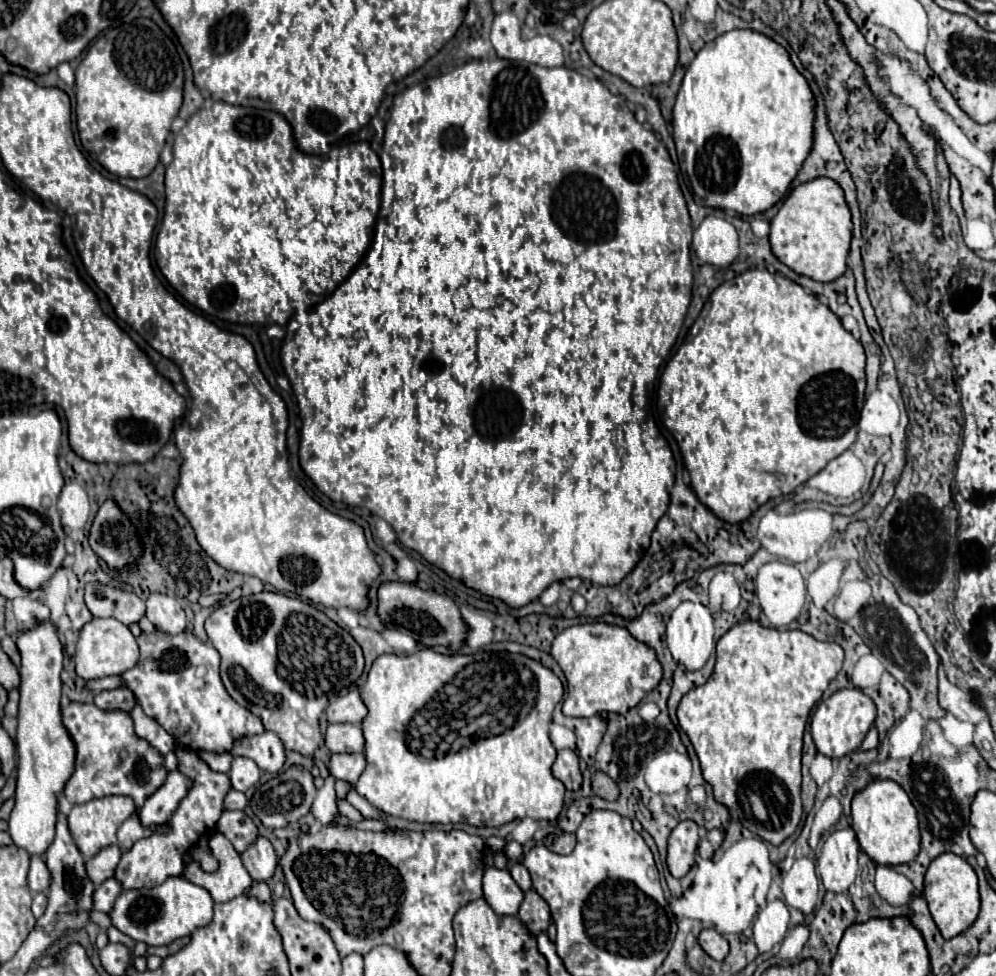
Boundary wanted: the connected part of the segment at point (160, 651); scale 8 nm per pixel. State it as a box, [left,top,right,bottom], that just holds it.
[122,630,262,752]

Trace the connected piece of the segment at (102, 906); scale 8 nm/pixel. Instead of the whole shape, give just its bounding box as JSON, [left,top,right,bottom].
[94,878,122,914]

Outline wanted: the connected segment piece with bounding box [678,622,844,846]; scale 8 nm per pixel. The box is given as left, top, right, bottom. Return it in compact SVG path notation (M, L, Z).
M740 622L736 626L732 626L716 644L716 664L714 664L714 672L712 676L706 680L706 684L692 688L688 694L684 694L684 698L680 700L678 706L678 722L680 728L688 734L698 758L700 758L700 766L702 766L702 774L704 780L712 786L714 798L728 806L732 814L738 816L738 820L756 836L760 836L762 840L770 842L770 844L782 844L790 834L794 834L794 830L798 828L800 820L802 820L802 798L800 798L800 754L802 754L802 734L808 722L808 714L814 708L814 704L822 698L824 690L828 688L828 684L836 678L836 674L842 668L842 660L844 660L844 652L838 644L834 642L820 642L816 638L812 638L810 634L802 632L802 630L774 630L774 628L764 628L758 622Z

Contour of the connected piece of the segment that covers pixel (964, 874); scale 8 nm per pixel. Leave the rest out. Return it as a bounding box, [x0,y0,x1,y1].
[924,854,980,938]

